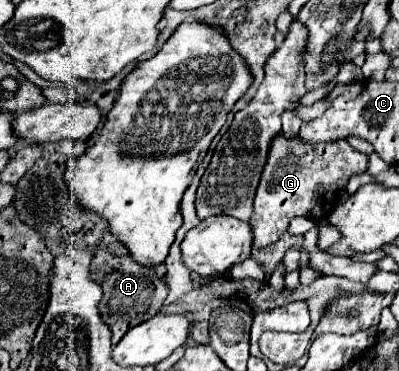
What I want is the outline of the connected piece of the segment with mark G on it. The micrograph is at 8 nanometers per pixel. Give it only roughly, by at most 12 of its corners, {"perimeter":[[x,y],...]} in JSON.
{"perimeter":[[275,137],[249,225],[275,243],[369,169],[347,141]]}

